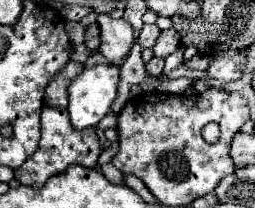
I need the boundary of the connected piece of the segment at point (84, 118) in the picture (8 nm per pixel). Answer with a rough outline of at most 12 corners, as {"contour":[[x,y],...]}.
{"contour":[[115,65],[85,67],[67,87],[73,127],[95,127],[117,97]]}

